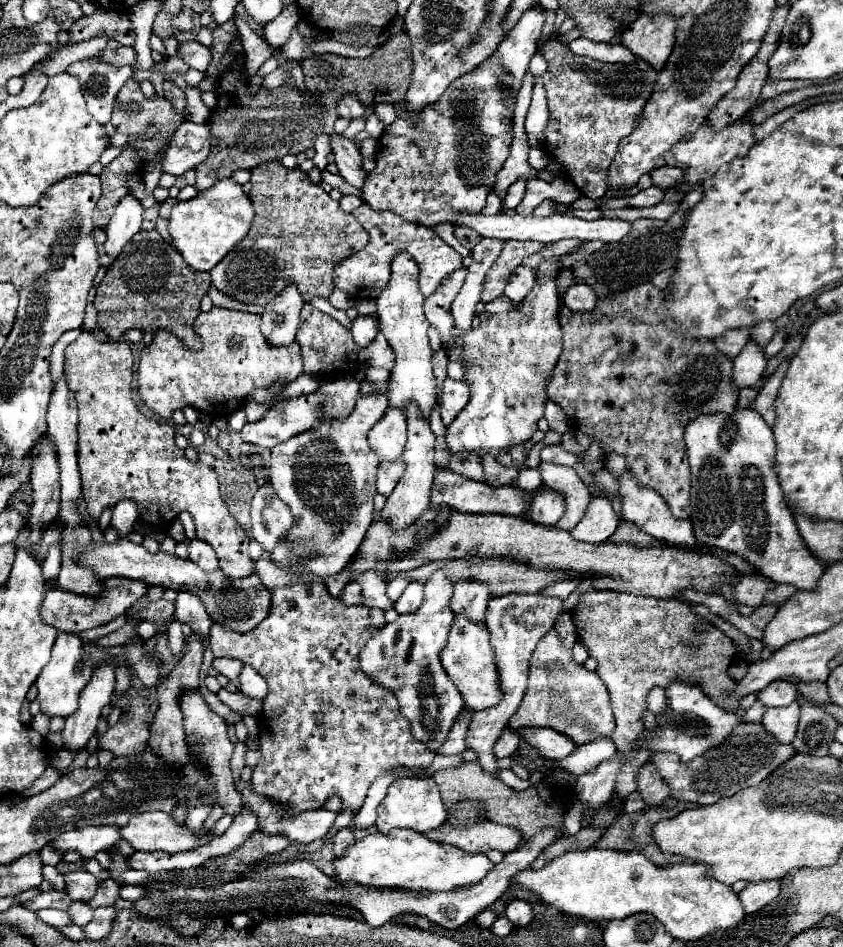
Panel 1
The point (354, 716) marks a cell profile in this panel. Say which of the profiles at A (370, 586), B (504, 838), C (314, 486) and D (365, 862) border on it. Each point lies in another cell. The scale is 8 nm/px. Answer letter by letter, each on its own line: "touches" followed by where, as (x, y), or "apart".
A: touches (354, 605)
B: apart
C: touches (292, 571)
D: apart

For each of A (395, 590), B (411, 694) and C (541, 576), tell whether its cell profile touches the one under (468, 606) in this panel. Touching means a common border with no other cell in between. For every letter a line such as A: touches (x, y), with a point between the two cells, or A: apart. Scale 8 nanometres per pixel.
A: apart
B: touches (450, 600)
C: touches (475, 580)

